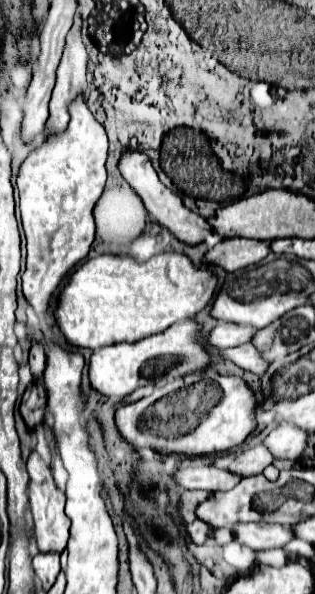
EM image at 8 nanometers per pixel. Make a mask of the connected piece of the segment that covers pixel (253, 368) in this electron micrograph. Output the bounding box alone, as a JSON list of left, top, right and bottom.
[219,344,267,374]

